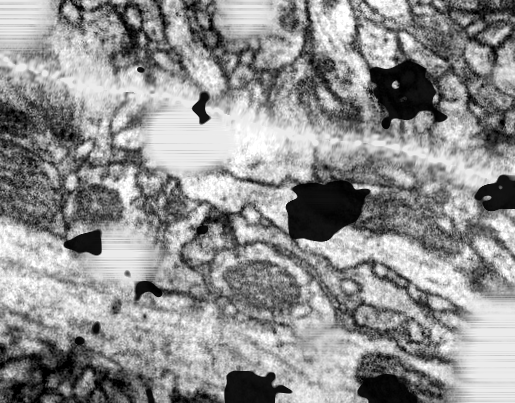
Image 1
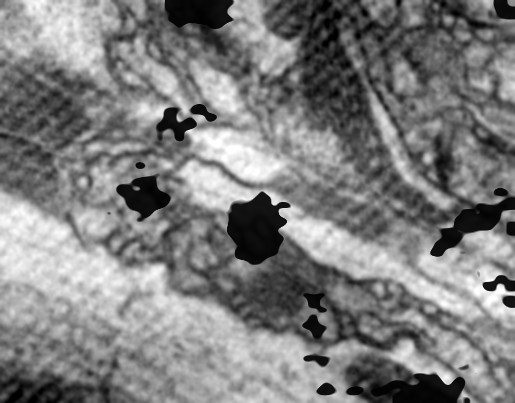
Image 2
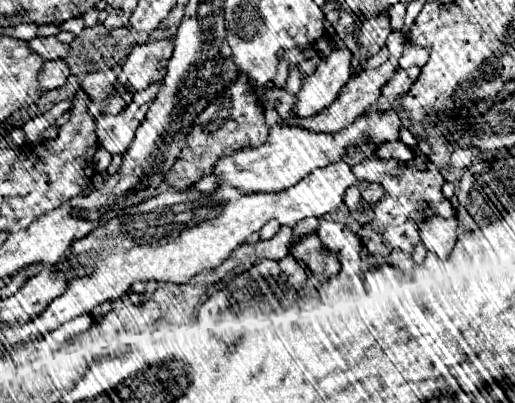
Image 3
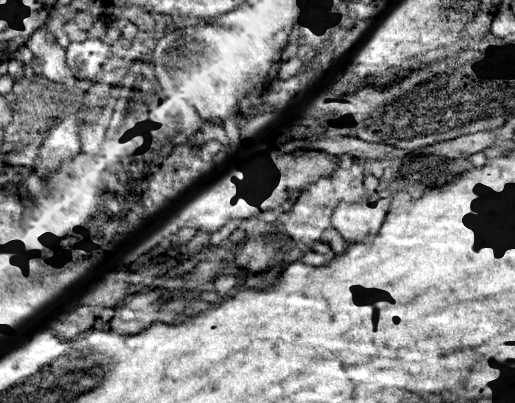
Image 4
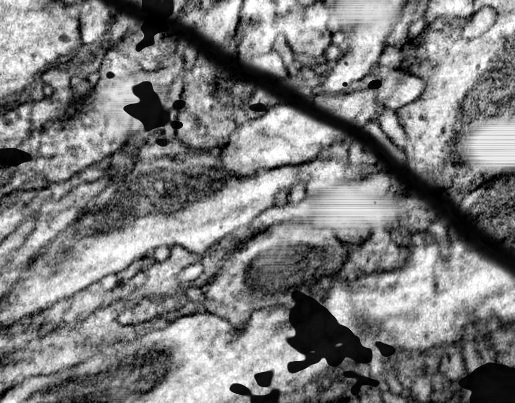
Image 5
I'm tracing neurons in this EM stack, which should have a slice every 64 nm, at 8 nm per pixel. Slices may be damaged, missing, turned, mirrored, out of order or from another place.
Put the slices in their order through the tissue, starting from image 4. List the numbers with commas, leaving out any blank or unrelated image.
4, 2, 3, 1, 5

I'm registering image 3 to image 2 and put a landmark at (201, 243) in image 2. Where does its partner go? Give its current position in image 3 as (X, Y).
(330, 248)

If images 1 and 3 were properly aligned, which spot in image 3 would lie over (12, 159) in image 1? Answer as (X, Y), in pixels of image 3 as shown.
(505, 164)

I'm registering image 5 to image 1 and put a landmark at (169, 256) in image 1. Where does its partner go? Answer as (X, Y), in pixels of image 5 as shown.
(383, 232)

